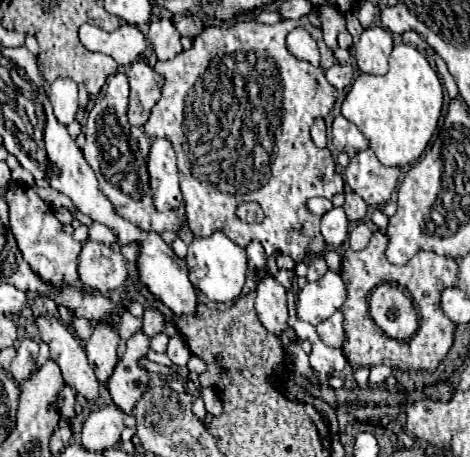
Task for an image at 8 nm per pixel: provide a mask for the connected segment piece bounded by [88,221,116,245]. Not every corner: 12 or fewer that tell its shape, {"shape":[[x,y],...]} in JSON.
{"shape":[[92,221],[88,235],[92,241],[114,245],[116,239],[106,239],[106,227]]}

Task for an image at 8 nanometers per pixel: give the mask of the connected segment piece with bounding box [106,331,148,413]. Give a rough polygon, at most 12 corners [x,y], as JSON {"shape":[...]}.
{"shape":[[140,331],[118,359],[108,391],[130,413],[148,389],[148,373],[138,357],[148,353]]}

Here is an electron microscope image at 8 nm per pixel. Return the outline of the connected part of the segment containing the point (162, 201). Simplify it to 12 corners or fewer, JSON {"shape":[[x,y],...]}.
{"shape":[[154,139],[148,175],[154,207],[178,209],[182,193],[172,143]]}

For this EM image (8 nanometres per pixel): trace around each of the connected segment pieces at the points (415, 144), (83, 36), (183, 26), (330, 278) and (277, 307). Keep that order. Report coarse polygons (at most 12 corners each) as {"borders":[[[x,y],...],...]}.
{"borders":[[[412,45],[358,75],[342,115],[382,165],[406,167],[438,127],[443,87]],[[86,23],[80,41],[88,51],[106,53],[122,67],[146,49],[136,25],[112,33]],[[196,15],[176,21],[182,37],[194,39],[204,29]],[[328,271],[298,293],[298,319],[320,325],[342,307],[338,273]],[[272,275],[256,285],[256,313],[274,335],[288,327],[286,289]]]}

